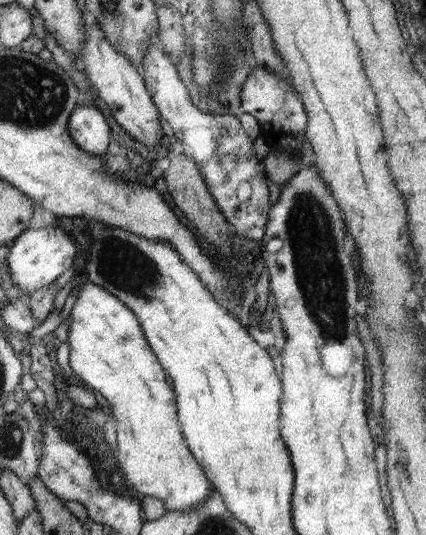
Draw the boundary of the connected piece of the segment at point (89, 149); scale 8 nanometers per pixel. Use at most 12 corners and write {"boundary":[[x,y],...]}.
{"boundary":[[93,102],[77,104],[68,132],[77,147],[106,154],[113,137]]}

